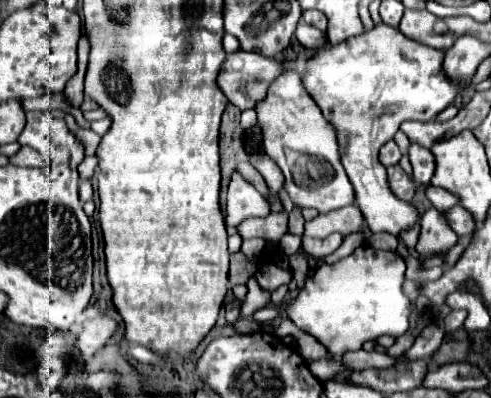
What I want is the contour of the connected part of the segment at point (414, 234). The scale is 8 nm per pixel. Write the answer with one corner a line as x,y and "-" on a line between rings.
417,222
410,229
404,230
400,233
400,239
409,247
414,248
417,244
420,234
420,224

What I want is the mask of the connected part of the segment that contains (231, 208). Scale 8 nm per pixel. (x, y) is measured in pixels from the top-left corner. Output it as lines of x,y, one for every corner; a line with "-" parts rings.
233,174
227,190
227,204
225,204
225,226
239,226
243,220
253,216
267,216
269,204
265,198
241,176

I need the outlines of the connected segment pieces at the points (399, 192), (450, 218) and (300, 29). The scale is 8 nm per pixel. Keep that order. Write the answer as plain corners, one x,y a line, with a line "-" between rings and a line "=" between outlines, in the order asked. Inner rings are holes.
389,166
387,168
387,182
391,192
399,198
399,200
411,200
413,192
415,192
415,184
409,180
409,176
401,170
401,166
=
453,206
449,212
443,212
451,230
461,238
461,236
469,236
473,234
475,230
475,224
473,224
473,218
469,216
469,212
465,212
461,206
-
469,222
471,222
471,228
469,228
=
303,20
299,22
295,36
297,36
297,40
299,40
307,50
317,50
317,48
321,48
321,46
327,44
325,32
321,32
321,30
317,30
317,28
305,24

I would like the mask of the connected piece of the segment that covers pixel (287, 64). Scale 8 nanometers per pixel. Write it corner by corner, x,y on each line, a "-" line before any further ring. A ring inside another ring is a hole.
285,58
281,74
267,88
265,98
257,102
255,112
263,128
263,148
267,156
281,168
285,176
283,190
289,194
295,206
329,212
353,204
355,192
339,162
335,132
323,118
313,98
305,92
293,58

